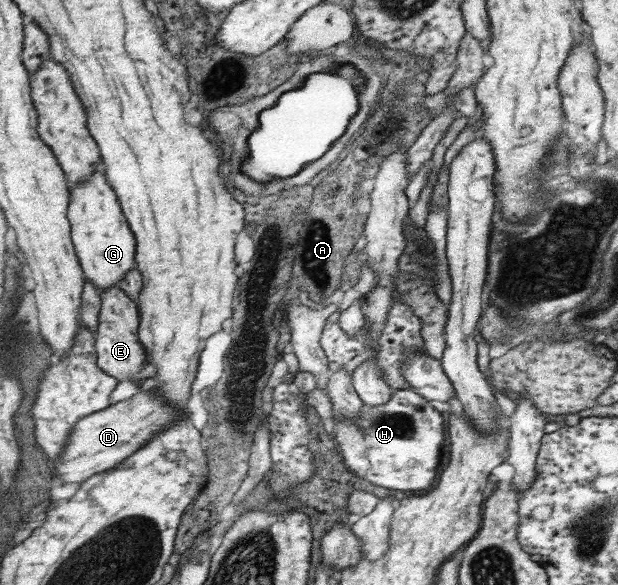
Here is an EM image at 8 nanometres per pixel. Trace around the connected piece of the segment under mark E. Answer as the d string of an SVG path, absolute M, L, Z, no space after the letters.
M117 284L101 291L100 294L102 312L96 333L96 349L100 367L111 374L113 378L117 378L119 382L137 382L138 380L138 385L140 385L143 379L140 380L135 376L146 365L147 349L143 347L139 336L141 316L138 303Z

